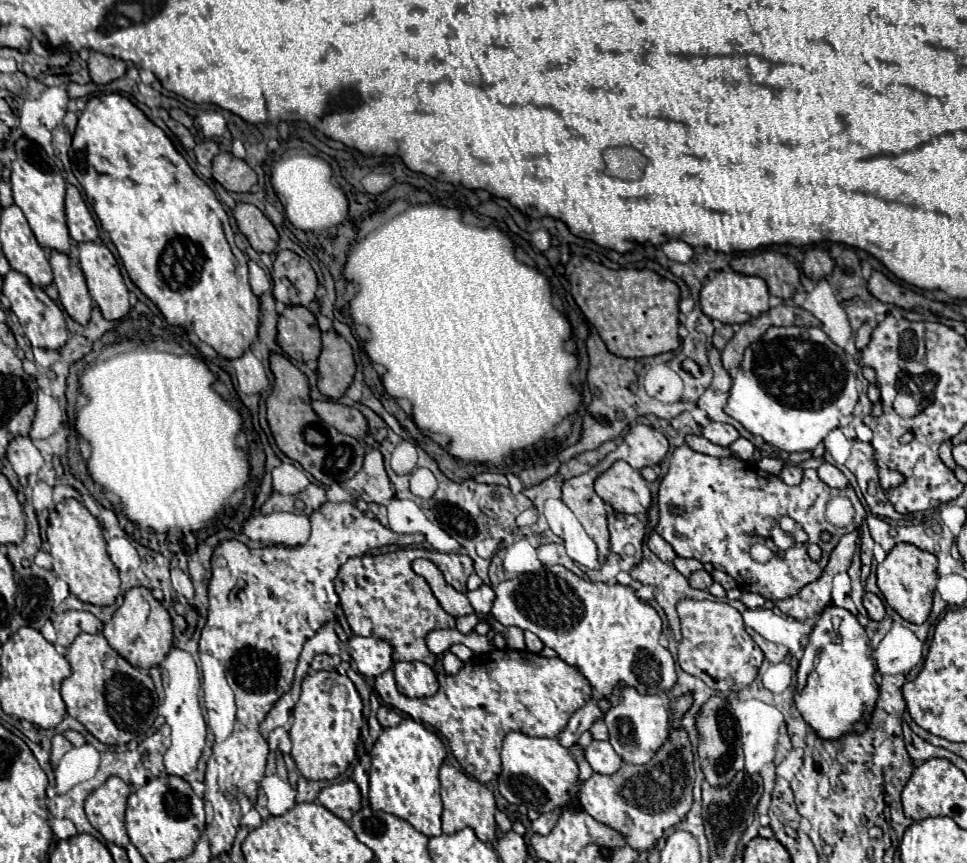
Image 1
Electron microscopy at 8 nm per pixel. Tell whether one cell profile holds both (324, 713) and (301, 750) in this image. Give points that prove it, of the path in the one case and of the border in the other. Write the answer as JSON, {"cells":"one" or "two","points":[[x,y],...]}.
{"cells":"one","points":[[314,744]]}

